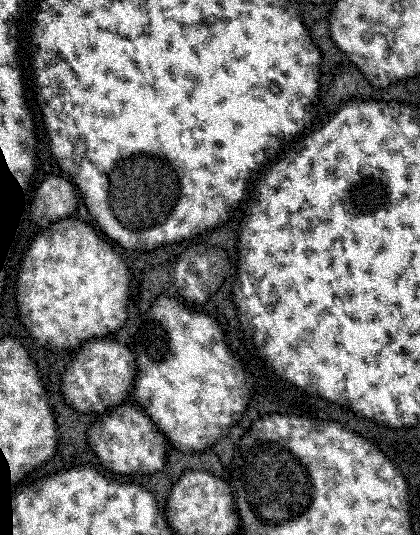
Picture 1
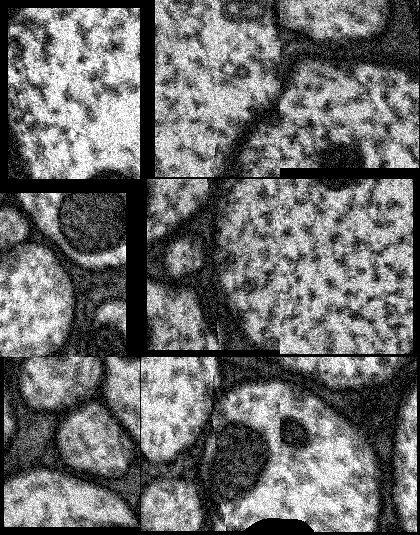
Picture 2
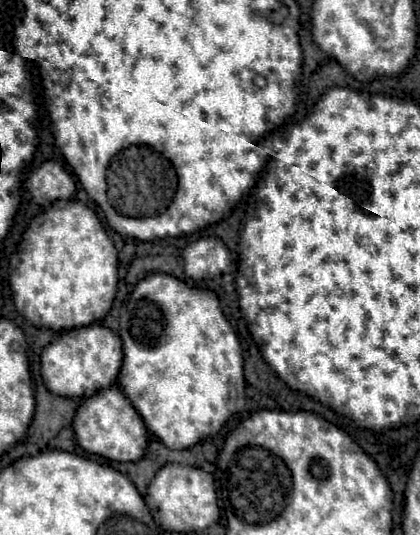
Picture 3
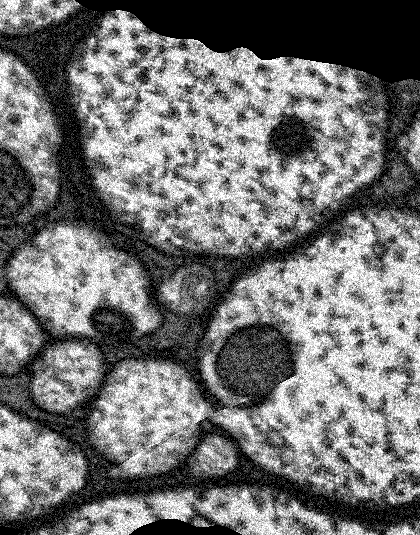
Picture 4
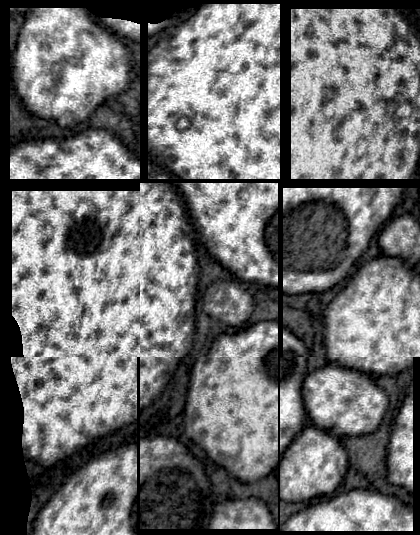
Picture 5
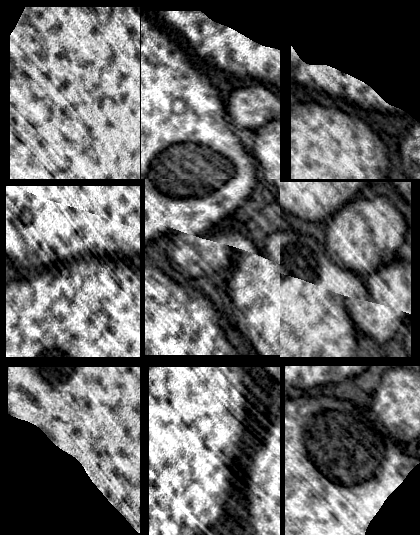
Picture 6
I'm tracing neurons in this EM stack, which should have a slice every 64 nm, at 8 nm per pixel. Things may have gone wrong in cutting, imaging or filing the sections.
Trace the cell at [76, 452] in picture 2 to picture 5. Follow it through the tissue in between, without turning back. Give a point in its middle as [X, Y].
[314, 465]

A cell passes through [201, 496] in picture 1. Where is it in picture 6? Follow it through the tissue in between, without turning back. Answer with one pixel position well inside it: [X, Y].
[407, 403]

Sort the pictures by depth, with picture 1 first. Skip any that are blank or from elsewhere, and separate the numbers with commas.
1, 4, 6, 5, 3, 2

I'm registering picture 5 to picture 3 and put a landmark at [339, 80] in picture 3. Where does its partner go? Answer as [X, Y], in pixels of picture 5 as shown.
[98, 122]

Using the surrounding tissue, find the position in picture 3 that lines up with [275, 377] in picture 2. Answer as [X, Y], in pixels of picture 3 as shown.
[303, 407]

